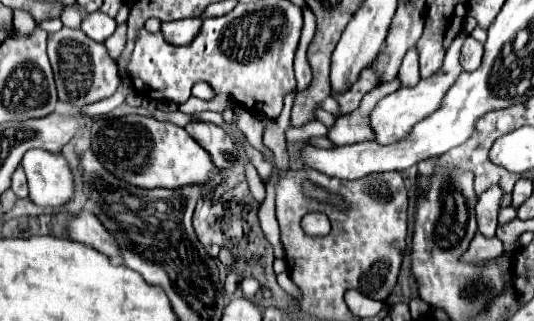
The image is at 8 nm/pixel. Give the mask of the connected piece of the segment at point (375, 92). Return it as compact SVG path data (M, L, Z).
M399 79L387 83L387 85L379 85L375 89L371 89L360 106L349 113L347 117L341 117L335 121L335 127L327 133L327 137L335 143L335 145L349 145L349 143L359 143L359 141L373 141L375 133L369 124L369 114L375 105L389 93L399 89Z

